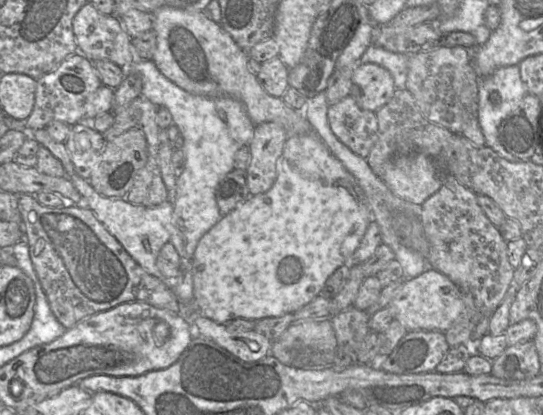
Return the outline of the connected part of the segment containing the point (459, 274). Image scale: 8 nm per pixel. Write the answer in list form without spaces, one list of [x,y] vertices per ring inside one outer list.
[[[446,173],[441,188],[420,206],[420,221],[429,241],[428,262],[430,266],[453,281],[462,292],[463,311],[457,322],[446,332],[446,340],[451,347],[469,340],[476,324],[485,316],[490,316],[503,300],[511,285],[514,268],[508,261],[507,242],[498,228],[487,218],[477,202],[477,194]]]

